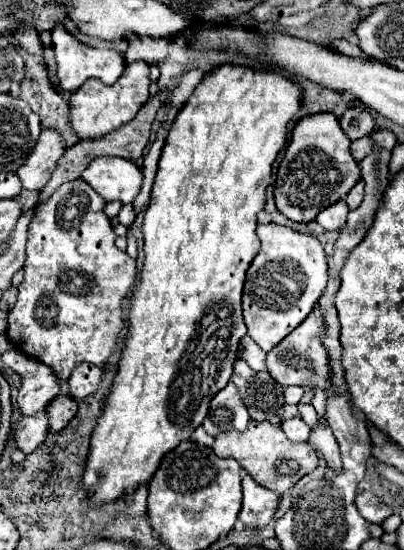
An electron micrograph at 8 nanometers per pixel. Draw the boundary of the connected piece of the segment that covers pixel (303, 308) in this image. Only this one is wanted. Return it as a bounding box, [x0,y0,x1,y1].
[243,225,327,353]

